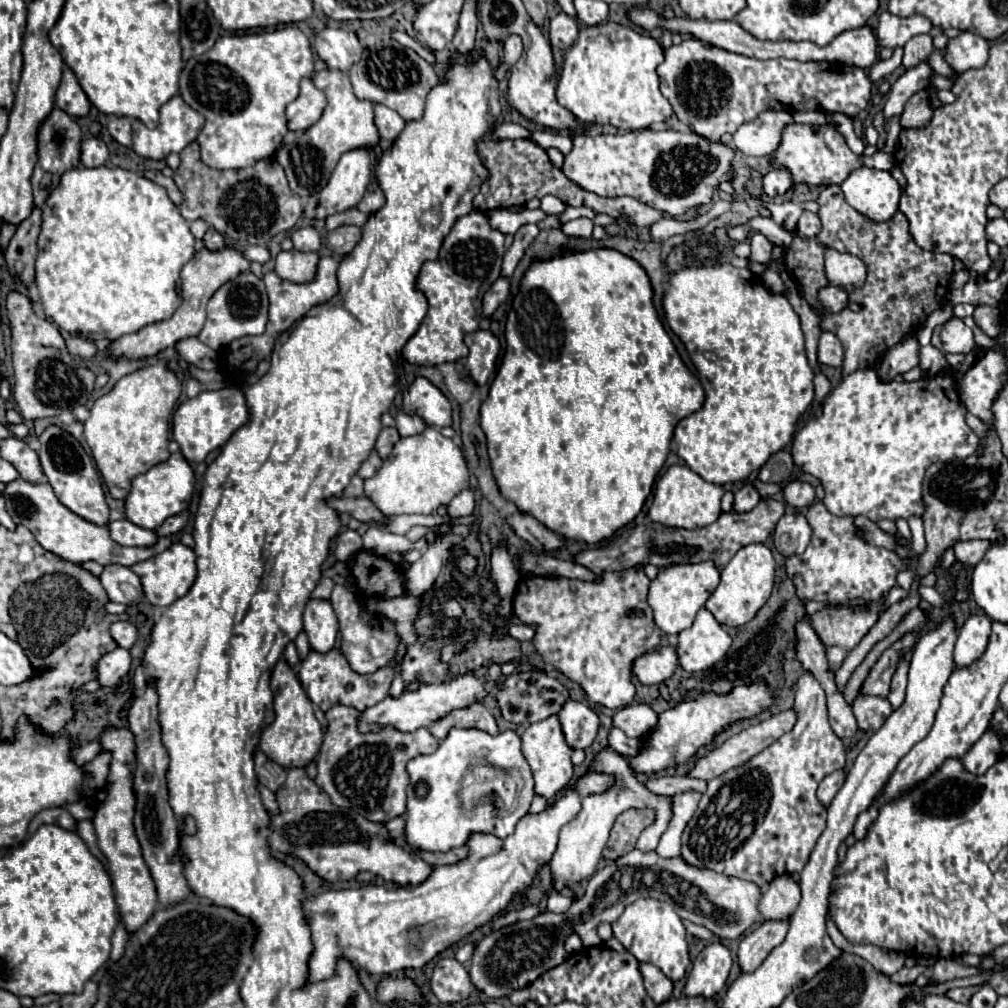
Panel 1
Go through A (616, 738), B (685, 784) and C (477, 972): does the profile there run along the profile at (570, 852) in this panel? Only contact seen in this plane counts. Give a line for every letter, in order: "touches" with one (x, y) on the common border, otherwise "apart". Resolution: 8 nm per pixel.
A: touches (616, 751)
B: touches (655, 792)
C: touches (644, 849)

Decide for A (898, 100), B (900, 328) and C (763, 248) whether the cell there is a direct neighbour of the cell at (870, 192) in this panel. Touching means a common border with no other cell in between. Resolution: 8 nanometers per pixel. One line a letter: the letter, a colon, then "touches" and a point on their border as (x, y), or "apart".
A: apart
B: touches (863, 213)
C: apart

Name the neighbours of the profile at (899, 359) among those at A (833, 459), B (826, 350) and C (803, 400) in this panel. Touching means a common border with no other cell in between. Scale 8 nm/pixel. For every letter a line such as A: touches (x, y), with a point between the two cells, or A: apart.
A: touches (881, 378)
B: apart
C: apart

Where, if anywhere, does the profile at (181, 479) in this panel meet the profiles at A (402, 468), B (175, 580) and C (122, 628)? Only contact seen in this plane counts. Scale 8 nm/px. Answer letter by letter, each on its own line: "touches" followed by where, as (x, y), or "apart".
A: apart
B: apart
C: apart

